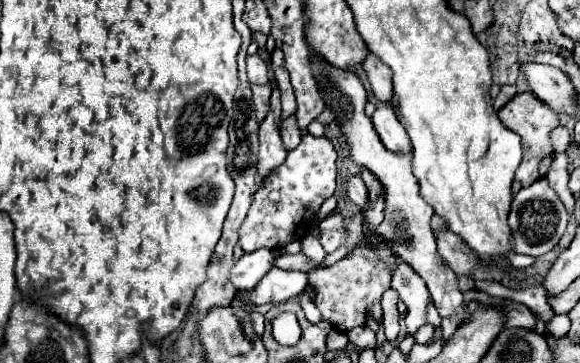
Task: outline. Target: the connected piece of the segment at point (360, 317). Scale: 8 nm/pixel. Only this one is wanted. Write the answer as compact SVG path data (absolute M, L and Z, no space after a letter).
M366 231L368 237L364 245L354 249L348 257L334 263L332 267L320 267L308 273L309 284L316 289L316 307L320 309L324 321L332 323L338 331L350 331L366 323L366 309L372 311L376 319L380 317L380 299L386 289L390 289L392 263L394 257L390 249L374 245L374 231Z

